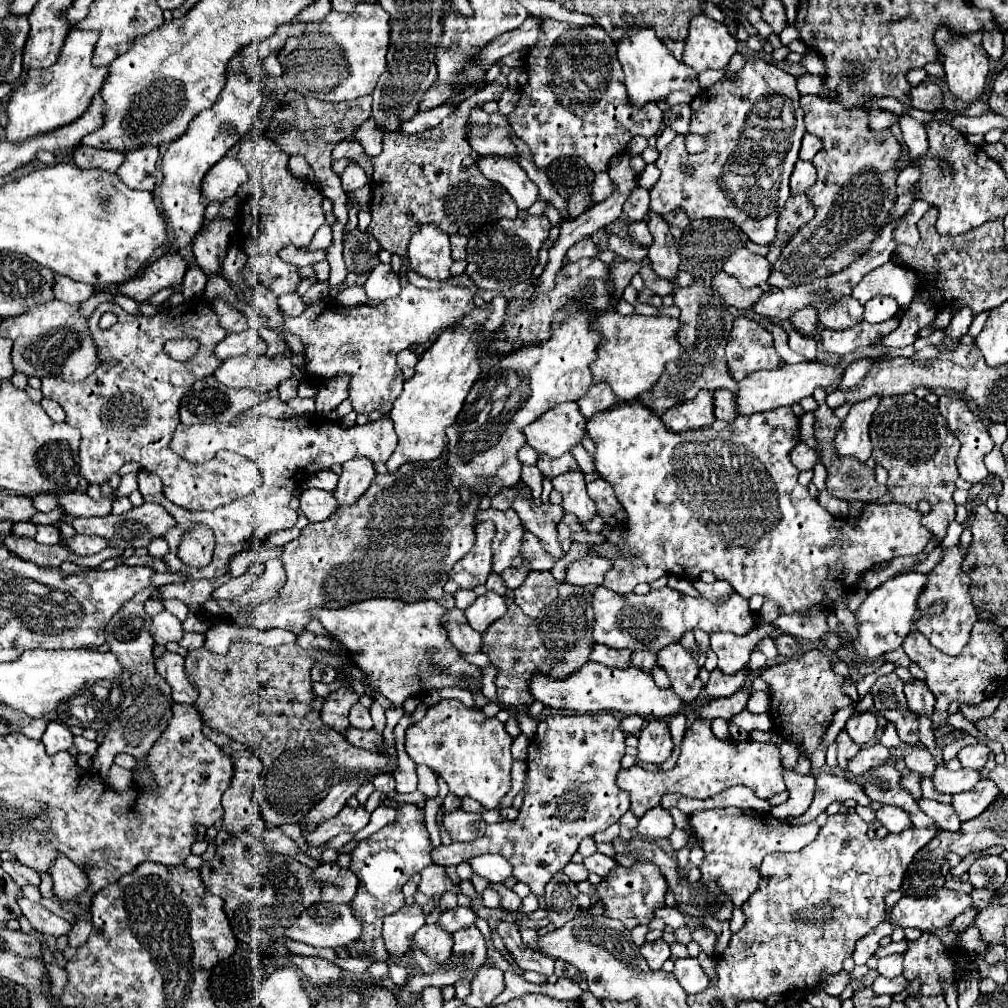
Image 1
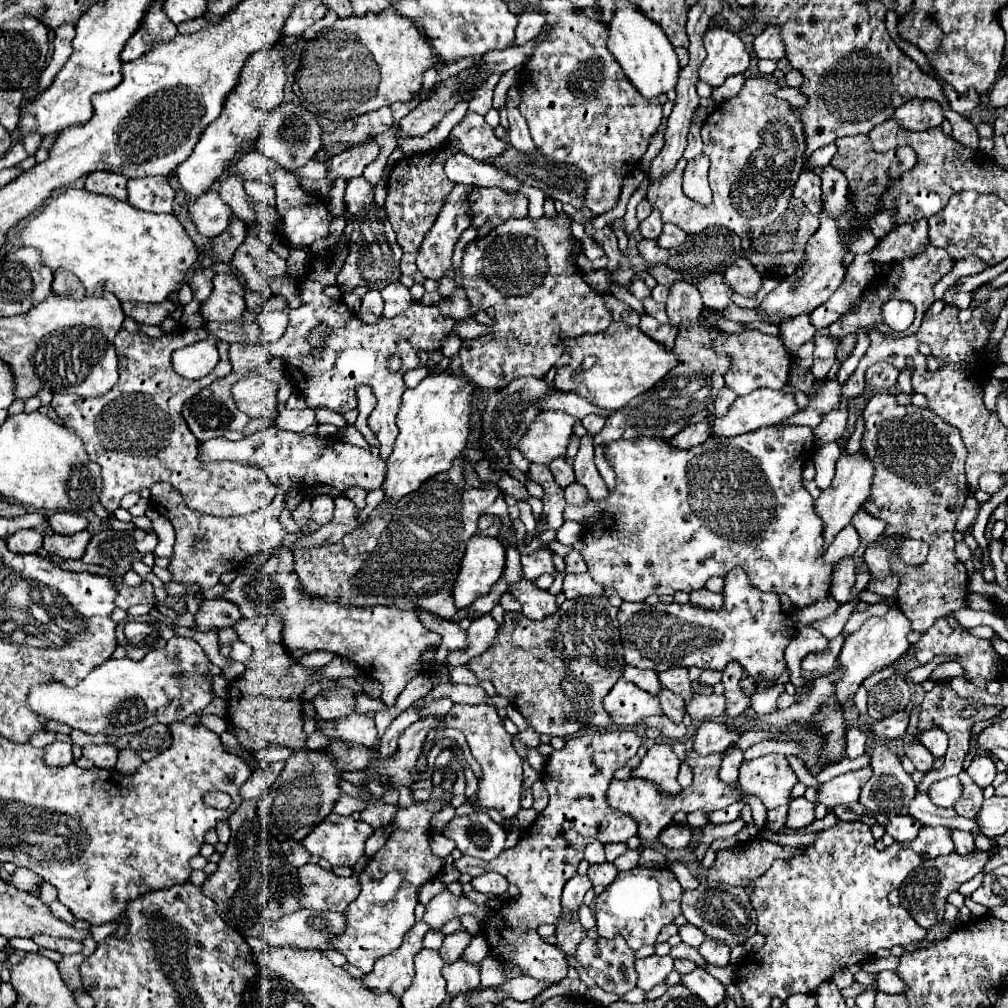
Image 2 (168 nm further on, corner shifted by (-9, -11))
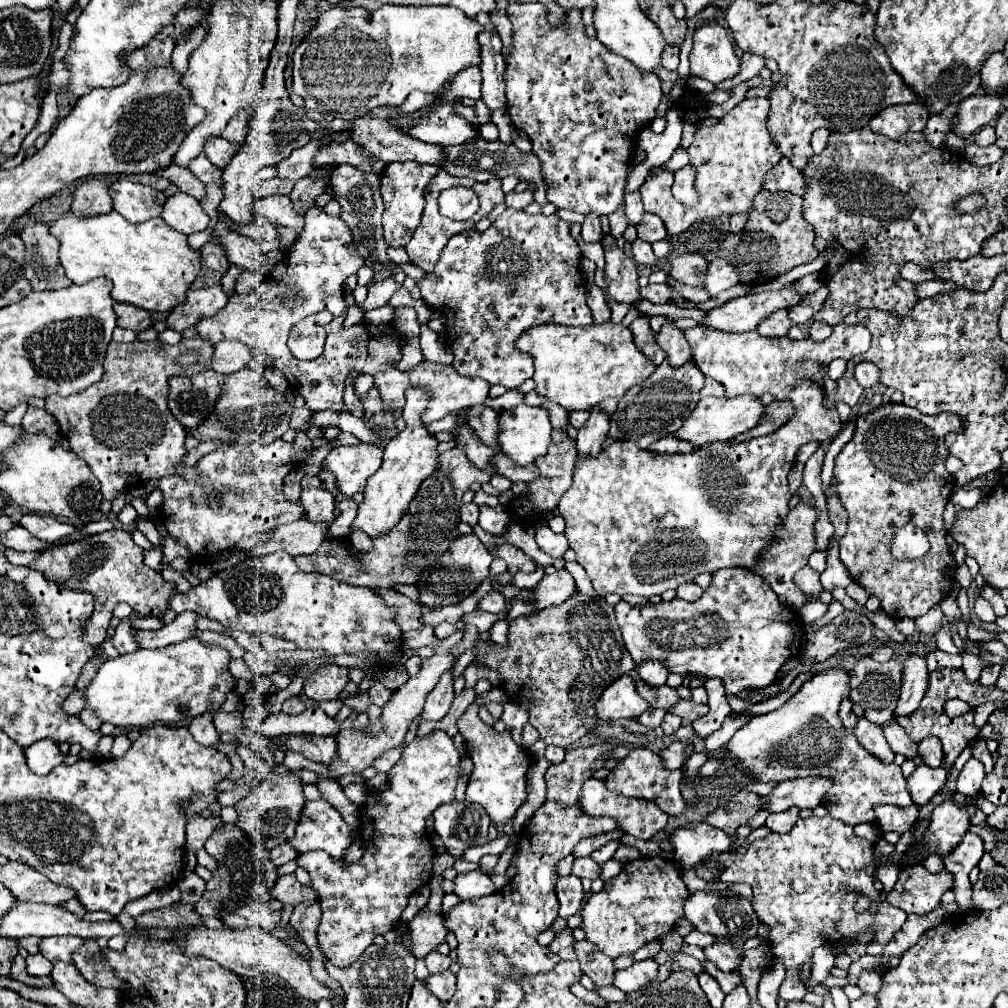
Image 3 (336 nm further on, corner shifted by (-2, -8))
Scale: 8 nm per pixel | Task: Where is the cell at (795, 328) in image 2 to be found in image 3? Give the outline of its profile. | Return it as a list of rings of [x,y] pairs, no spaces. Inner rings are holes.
[[[777,310],[775,314],[771,314],[771,318],[765,318],[761,324],[759,324],[759,334],[763,336],[769,336],[769,338],[783,338],[787,336],[789,328],[793,326],[787,310]]]

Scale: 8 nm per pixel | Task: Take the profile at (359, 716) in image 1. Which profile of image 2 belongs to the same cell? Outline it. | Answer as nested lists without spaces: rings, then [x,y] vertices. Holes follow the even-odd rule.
[[[352,713],[338,721],[322,721],[316,717],[316,729],[330,741],[352,741],[366,747],[372,747],[376,741],[376,725],[370,715]]]

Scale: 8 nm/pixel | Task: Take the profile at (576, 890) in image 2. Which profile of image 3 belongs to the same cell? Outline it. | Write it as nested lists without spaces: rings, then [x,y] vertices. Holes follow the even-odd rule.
[[[573,874],[569,876],[561,876],[557,886],[557,898],[559,898],[559,916],[561,918],[569,918],[575,916],[581,908],[581,900],[583,900],[583,888],[581,888],[581,880],[575,878]]]

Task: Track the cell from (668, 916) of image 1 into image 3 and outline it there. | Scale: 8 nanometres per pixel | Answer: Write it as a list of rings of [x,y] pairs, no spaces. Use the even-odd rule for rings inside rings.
[[[691,930],[685,938],[683,938],[687,944],[695,944],[695,946],[709,946],[711,942],[715,942],[717,938],[711,936],[711,934],[703,934],[703,932],[697,932],[697,930]]]

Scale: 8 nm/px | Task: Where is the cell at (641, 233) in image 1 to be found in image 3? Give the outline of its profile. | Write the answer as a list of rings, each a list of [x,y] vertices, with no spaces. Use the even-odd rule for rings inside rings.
[[[639,238],[631,244],[631,252],[633,252],[633,260],[635,260],[637,264],[651,266],[651,264],[655,264],[655,262],[657,262],[657,256],[653,254],[651,244],[647,244],[647,242],[639,240]]]

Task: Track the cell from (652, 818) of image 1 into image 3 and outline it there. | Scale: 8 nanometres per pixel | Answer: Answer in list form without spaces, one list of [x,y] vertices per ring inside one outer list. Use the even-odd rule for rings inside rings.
[[[707,822],[679,826],[669,832],[669,840],[675,850],[673,858],[685,870],[693,868],[697,862],[709,858],[711,854],[735,850],[731,838],[723,830],[719,830]]]

